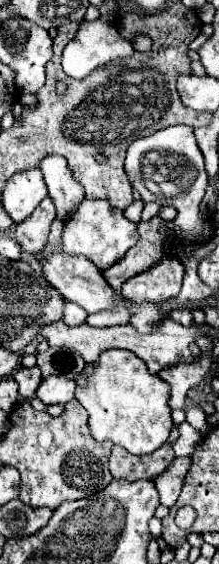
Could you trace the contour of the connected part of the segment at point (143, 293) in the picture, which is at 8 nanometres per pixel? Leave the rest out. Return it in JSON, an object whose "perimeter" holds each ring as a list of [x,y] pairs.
{"perimeter":[[[166,254],[160,264],[134,276],[122,286],[126,300],[130,302],[162,302],[180,294],[184,268],[176,256]]]}

